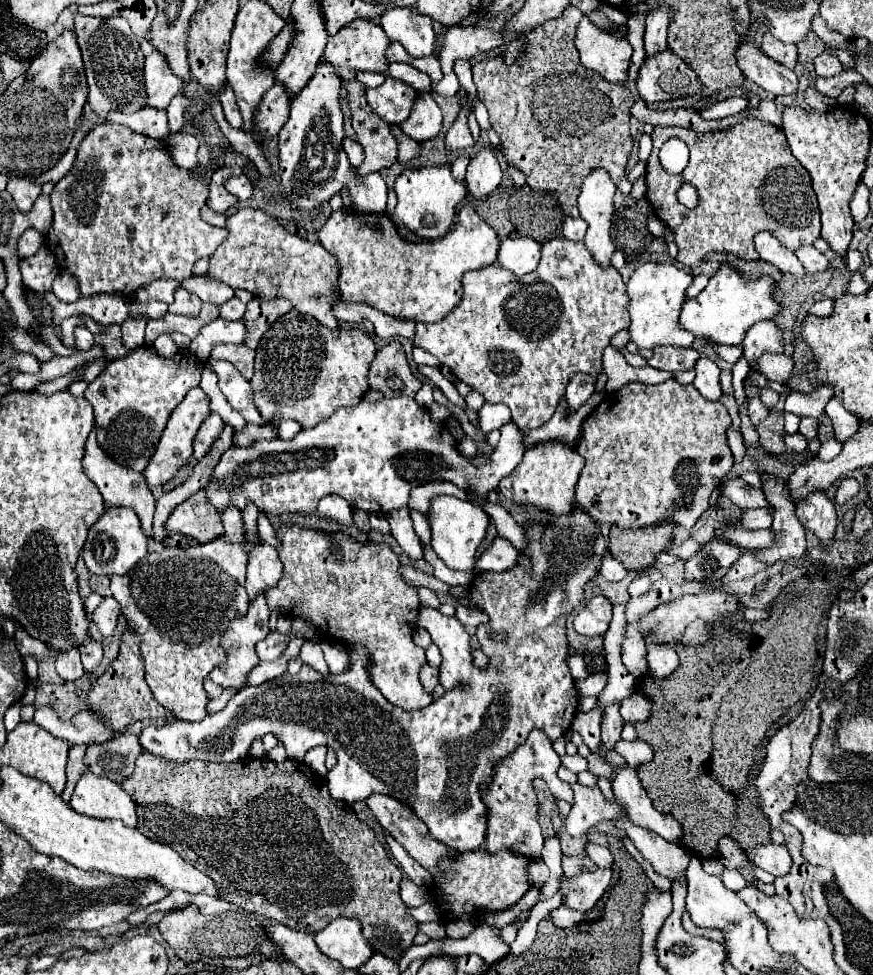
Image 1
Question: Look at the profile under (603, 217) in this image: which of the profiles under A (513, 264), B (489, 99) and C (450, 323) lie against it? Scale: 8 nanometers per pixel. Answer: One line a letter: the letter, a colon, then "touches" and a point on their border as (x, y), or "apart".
A: apart
B: touches (584, 180)
C: touches (593, 259)

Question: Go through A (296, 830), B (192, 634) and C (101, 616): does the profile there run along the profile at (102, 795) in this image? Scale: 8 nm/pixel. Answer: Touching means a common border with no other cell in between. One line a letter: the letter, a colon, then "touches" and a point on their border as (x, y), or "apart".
A: touches (132, 801)
B: apart
C: apart

